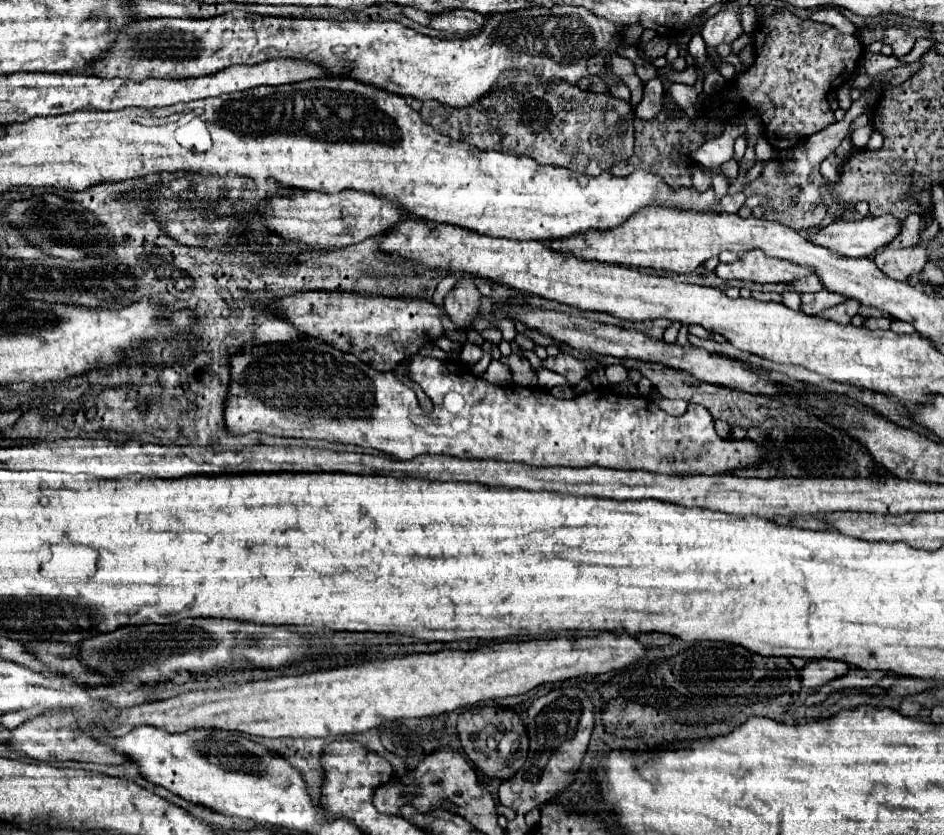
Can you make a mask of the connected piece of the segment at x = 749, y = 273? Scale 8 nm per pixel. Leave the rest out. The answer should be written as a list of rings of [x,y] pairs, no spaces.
[[[750,251],[734,263],[720,263],[716,275],[722,279],[742,279],[756,283],[792,283],[812,275],[814,269],[794,265],[792,261],[768,257],[762,251]]]

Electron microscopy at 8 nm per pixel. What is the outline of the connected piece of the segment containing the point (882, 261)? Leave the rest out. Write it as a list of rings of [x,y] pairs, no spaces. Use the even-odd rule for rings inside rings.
[[[906,247],[906,249],[884,249],[876,255],[876,267],[896,281],[906,281],[910,275],[920,273],[926,265],[926,249],[924,247]]]

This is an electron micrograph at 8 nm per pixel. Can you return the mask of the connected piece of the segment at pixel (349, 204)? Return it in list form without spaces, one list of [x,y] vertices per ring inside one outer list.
[[[296,191],[290,195],[278,193],[262,205],[264,229],[286,241],[298,241],[312,249],[332,251],[356,245],[368,237],[380,235],[384,229],[394,225],[404,217],[404,211],[394,203],[384,201],[372,193],[364,191],[342,191],[342,193],[318,193],[318,191]]]

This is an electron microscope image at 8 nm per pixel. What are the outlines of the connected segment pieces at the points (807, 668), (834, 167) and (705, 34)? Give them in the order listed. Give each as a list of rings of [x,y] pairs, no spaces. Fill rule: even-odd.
[[[830,659],[808,661],[800,669],[800,681],[802,681],[804,687],[816,689],[816,687],[822,687],[822,685],[830,683],[836,677],[842,677],[844,673],[848,673],[848,669],[850,667],[842,661],[830,661]]]
[[[836,155],[826,157],[826,159],[822,161],[822,165],[820,165],[822,177],[824,177],[826,181],[830,181],[830,183],[836,183],[836,181],[838,181],[838,175],[840,175],[840,165],[842,165],[842,161],[840,161]]]
[[[740,1],[726,3],[714,17],[710,17],[702,29],[702,39],[710,47],[718,47],[720,43],[732,43],[742,35],[740,25]]]

